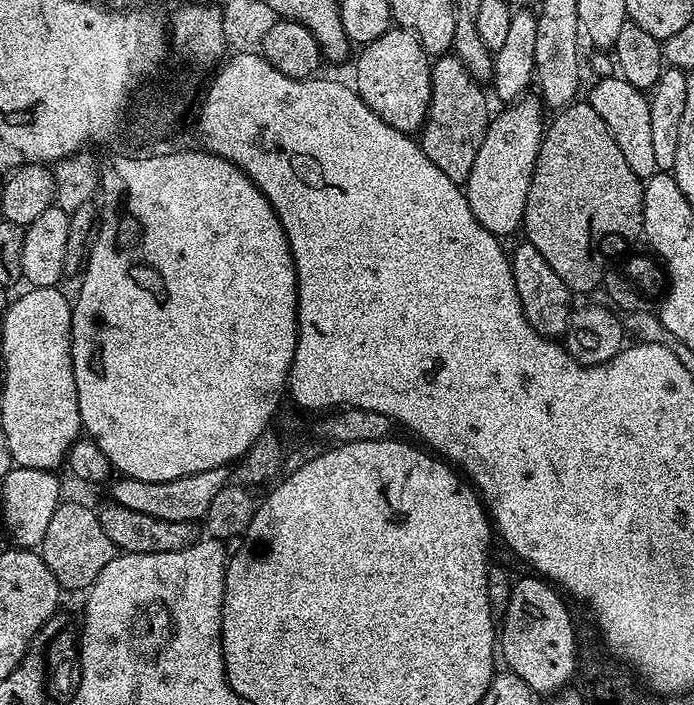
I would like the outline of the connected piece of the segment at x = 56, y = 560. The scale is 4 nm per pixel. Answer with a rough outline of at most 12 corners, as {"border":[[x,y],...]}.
{"border":[[60,502],[39,544],[61,589],[118,555],[89,505]]}

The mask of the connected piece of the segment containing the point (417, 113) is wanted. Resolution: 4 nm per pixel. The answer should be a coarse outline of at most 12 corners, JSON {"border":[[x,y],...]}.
{"border":[[393,26],[363,45],[356,93],[394,130],[416,134],[432,64]]}

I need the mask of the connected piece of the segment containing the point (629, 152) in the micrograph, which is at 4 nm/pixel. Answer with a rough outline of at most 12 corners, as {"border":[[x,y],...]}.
{"border":[[601,76],[586,102],[641,182],[658,171],[649,97]]}

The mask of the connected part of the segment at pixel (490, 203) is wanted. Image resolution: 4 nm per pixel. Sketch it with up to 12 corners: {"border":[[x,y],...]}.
{"border":[[528,94],[493,119],[466,195],[497,238],[524,222],[546,131]]}

